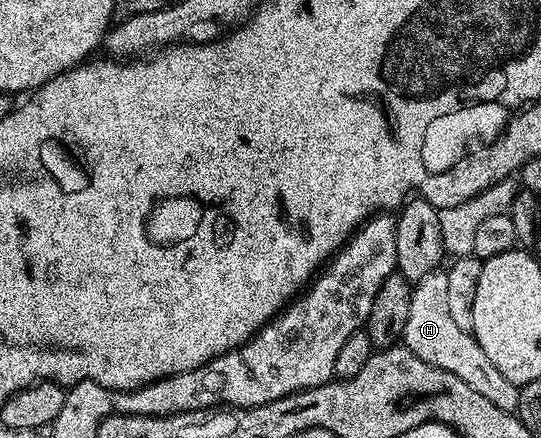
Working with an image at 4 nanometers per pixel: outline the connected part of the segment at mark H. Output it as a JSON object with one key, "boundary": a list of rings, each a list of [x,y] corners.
{"boundary":[[[437,270],[426,274],[426,278],[415,281],[410,298],[410,312],[402,337],[403,347],[409,348],[422,362],[430,362],[430,366],[438,366],[438,370],[446,370],[454,374],[454,378],[462,378],[466,386],[478,390],[489,402],[494,402],[503,412],[515,412],[518,406],[519,387],[510,382],[486,358],[482,346],[478,346],[476,337],[471,332],[457,326],[448,309],[446,291],[446,271]]]}

